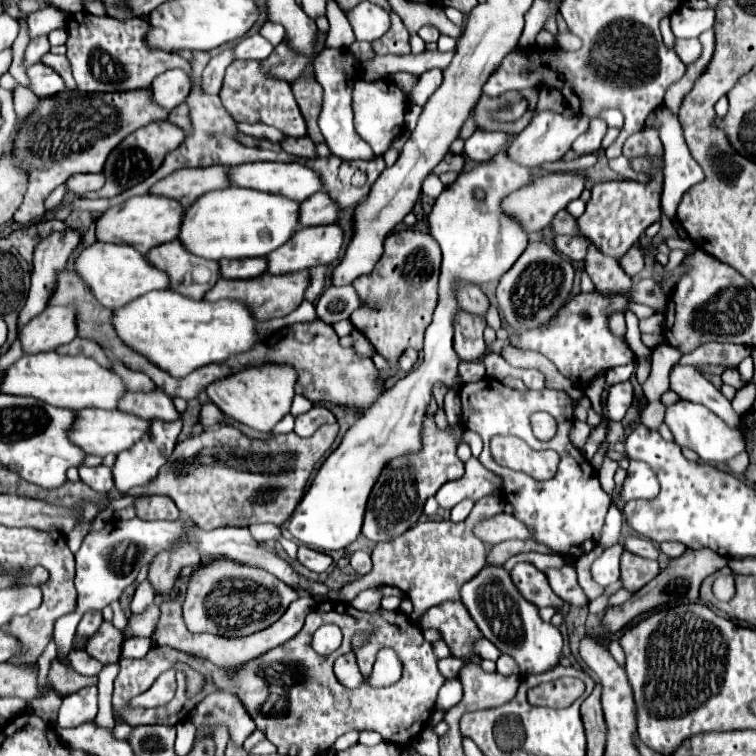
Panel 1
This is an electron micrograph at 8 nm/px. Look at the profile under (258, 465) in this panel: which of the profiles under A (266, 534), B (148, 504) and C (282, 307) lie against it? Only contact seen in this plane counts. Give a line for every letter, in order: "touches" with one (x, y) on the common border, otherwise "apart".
A: touches (263, 523)
B: touches (163, 495)
C: apart

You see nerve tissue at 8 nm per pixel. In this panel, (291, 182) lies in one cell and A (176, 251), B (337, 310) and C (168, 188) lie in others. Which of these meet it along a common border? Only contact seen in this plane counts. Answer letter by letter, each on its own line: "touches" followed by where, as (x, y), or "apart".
A: apart
B: apart
C: touches (229, 175)

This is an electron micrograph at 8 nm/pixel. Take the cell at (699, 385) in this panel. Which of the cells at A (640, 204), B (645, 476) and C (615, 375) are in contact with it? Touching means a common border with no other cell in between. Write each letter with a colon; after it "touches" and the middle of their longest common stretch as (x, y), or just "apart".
A: apart
B: apart
C: apart

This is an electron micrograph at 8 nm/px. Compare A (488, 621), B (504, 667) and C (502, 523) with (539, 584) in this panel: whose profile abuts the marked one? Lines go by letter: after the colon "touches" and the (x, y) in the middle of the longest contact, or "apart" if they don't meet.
A: touches (519, 592)
B: apart
C: apart

